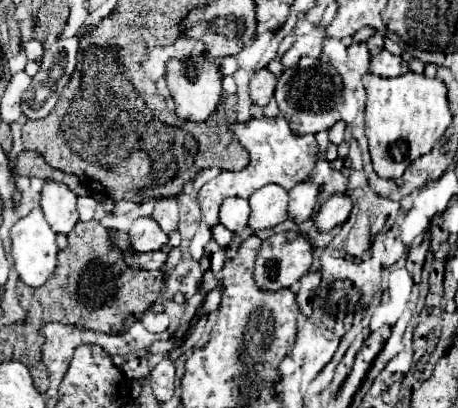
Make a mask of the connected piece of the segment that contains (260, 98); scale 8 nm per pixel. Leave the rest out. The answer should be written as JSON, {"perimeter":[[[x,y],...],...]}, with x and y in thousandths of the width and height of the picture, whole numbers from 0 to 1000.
{"perimeter":[[[583,167],[561,172],[544,201],[544,235],[548,235],[552,255],[561,255],[561,260],[587,255],[587,245],[596,240],[596,225],[600,225],[600,201],[605,201],[605,186],[596,176],[587,176]]]}

